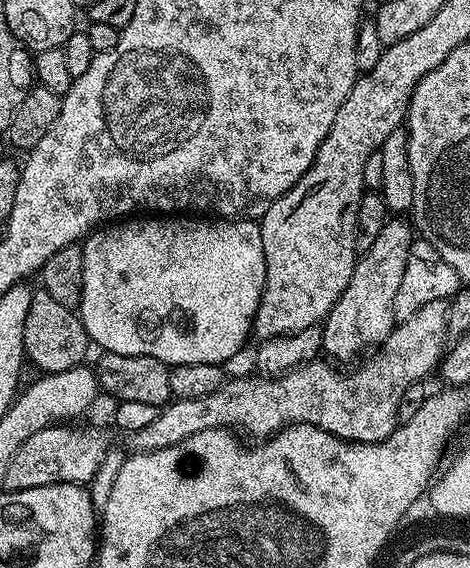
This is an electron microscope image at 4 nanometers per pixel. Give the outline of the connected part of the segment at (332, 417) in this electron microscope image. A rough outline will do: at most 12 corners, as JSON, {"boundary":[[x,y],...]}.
{"boundary":[[446,299],[363,362],[229,378],[160,407],[136,451],[202,429],[271,437],[309,423],[380,443],[450,343]]}

